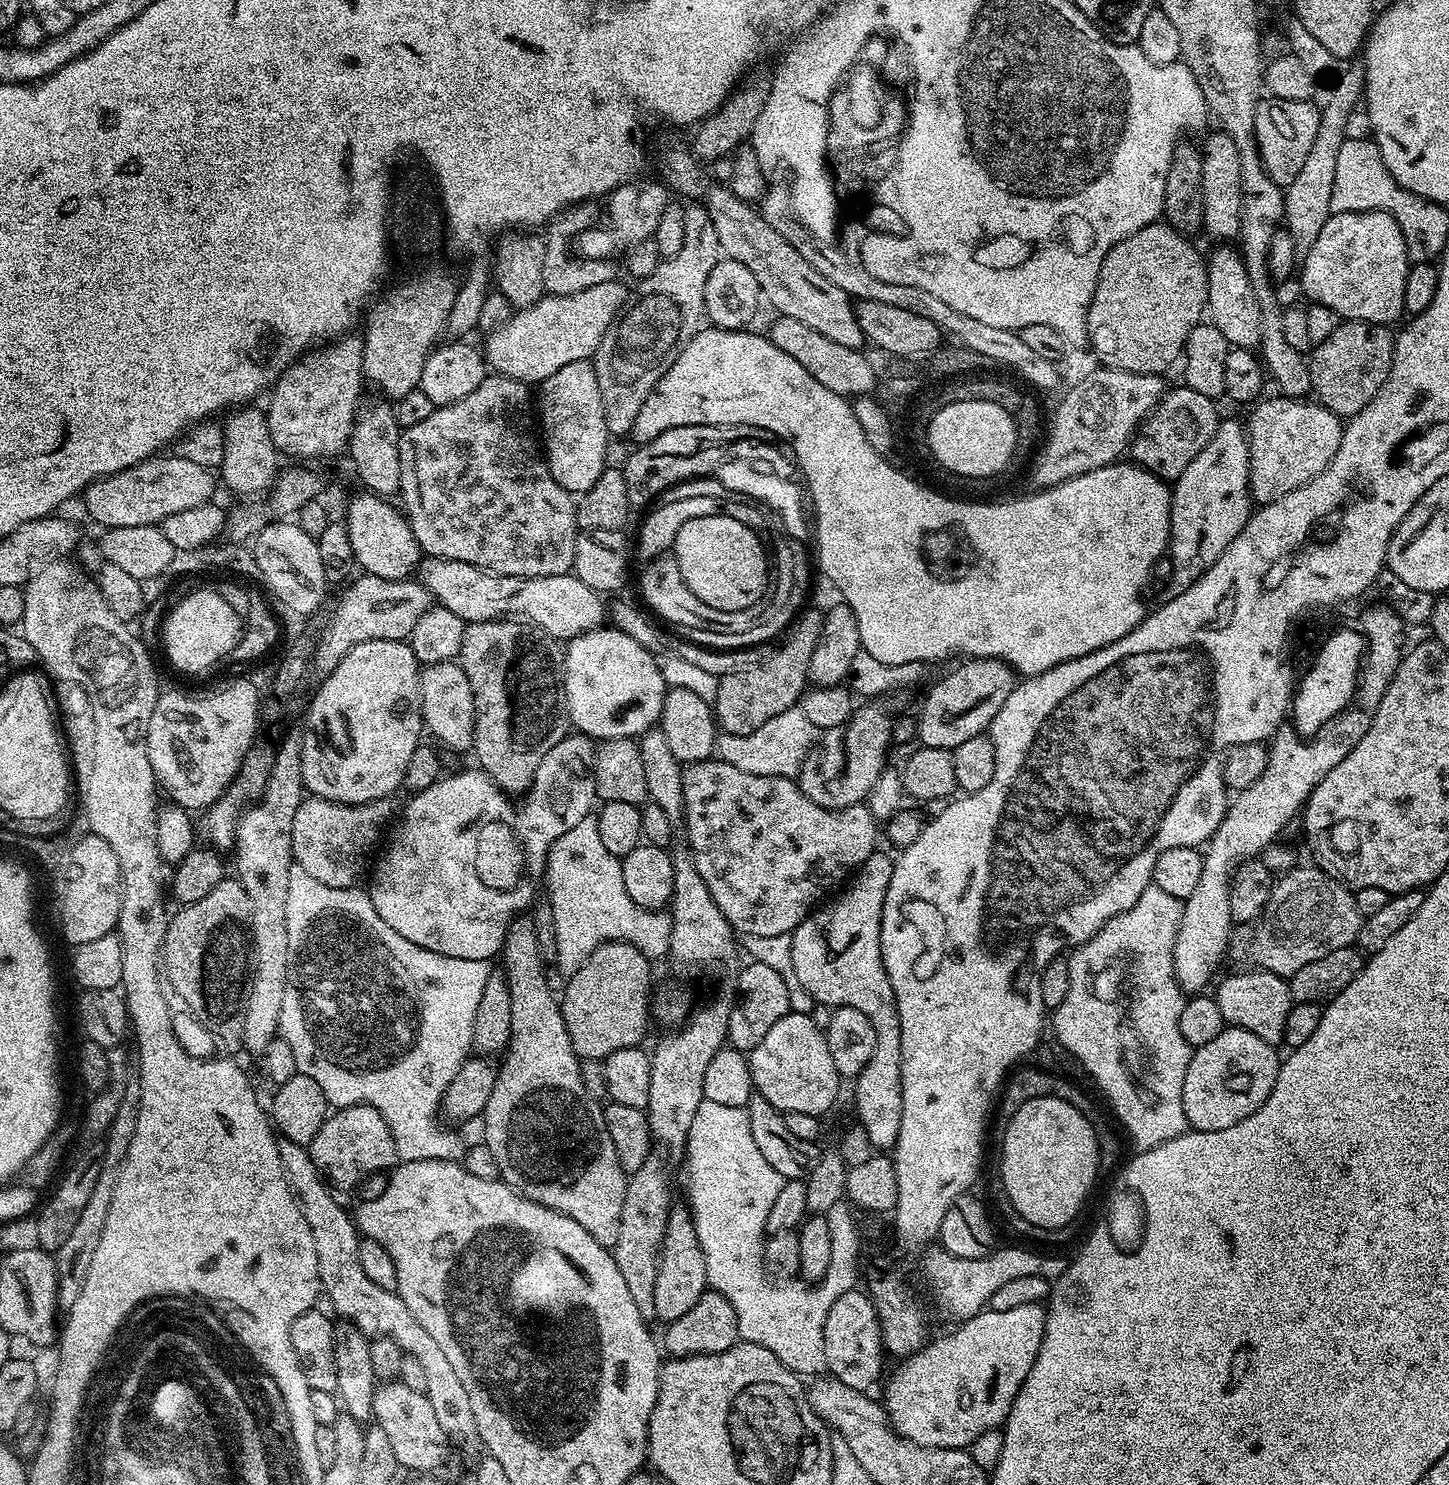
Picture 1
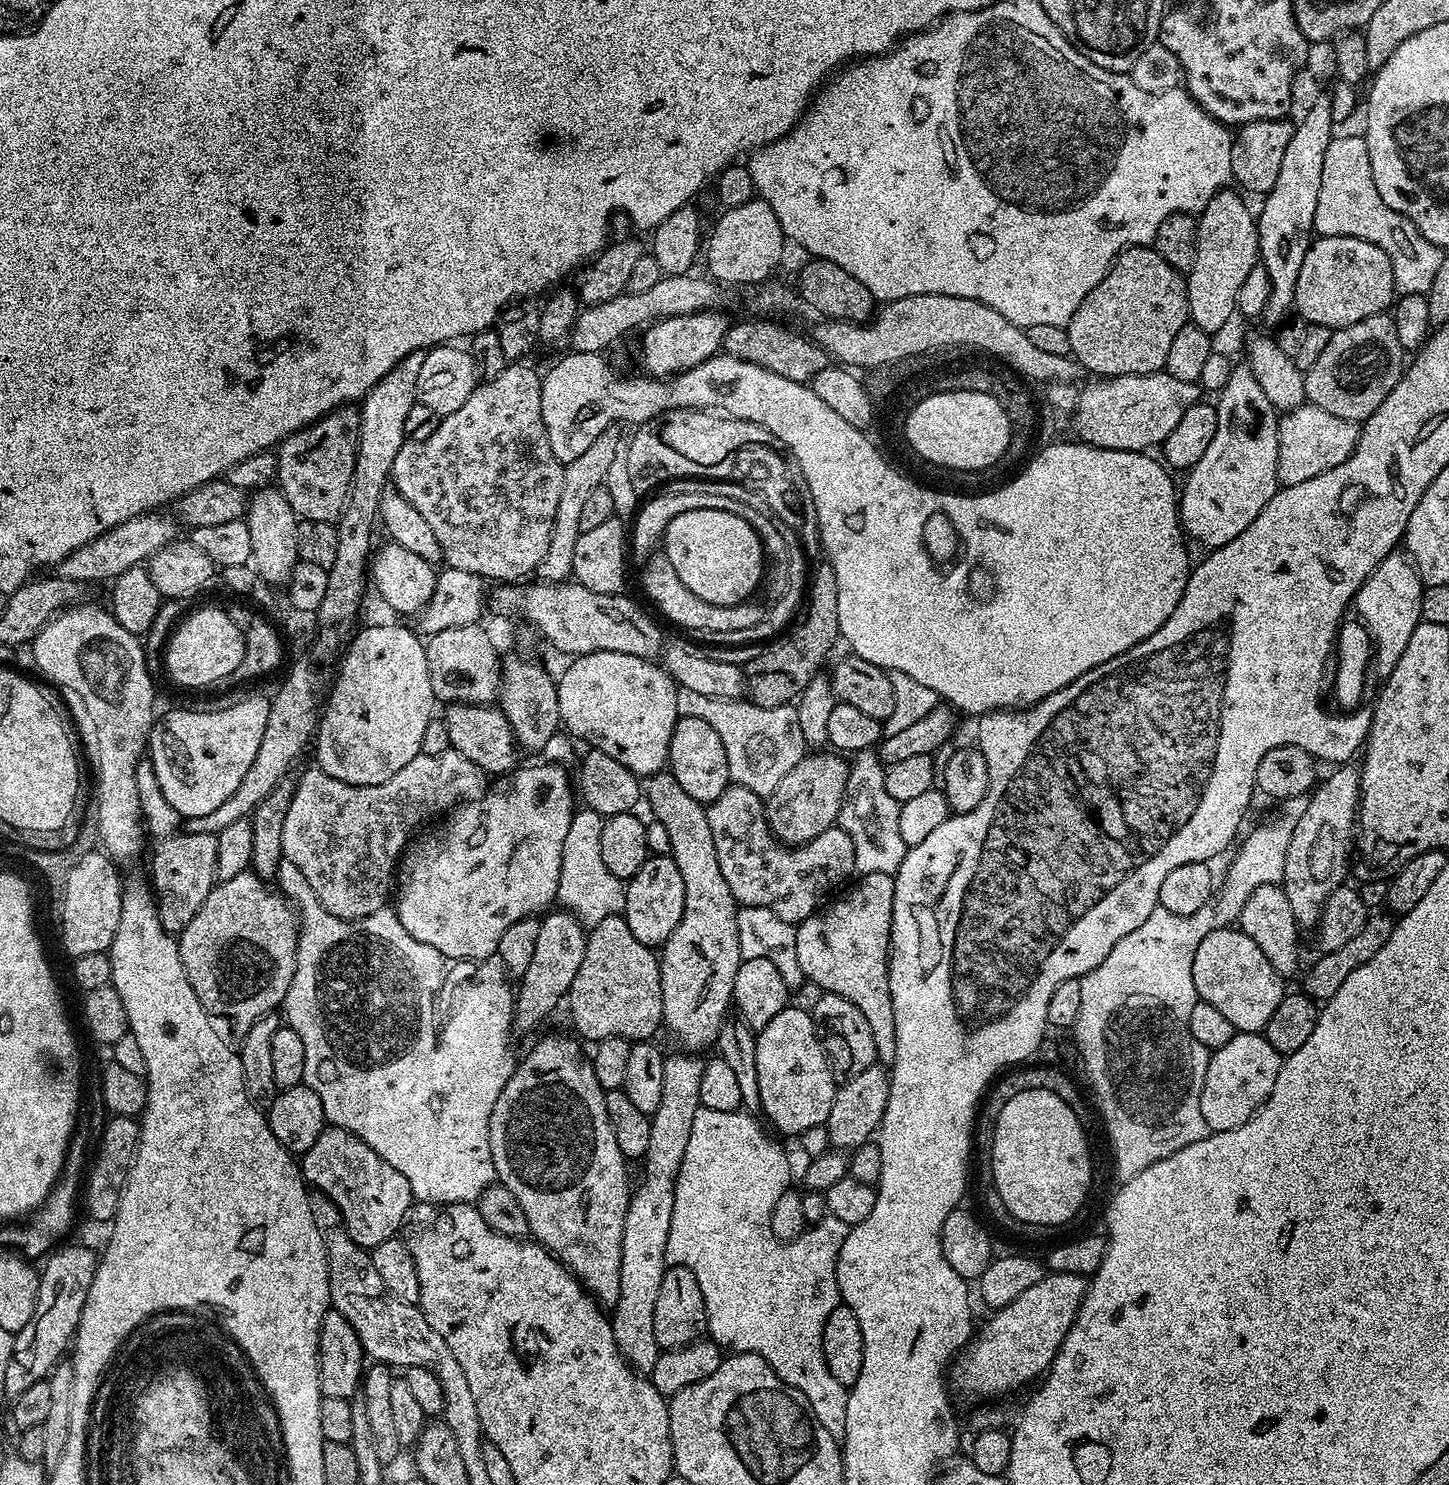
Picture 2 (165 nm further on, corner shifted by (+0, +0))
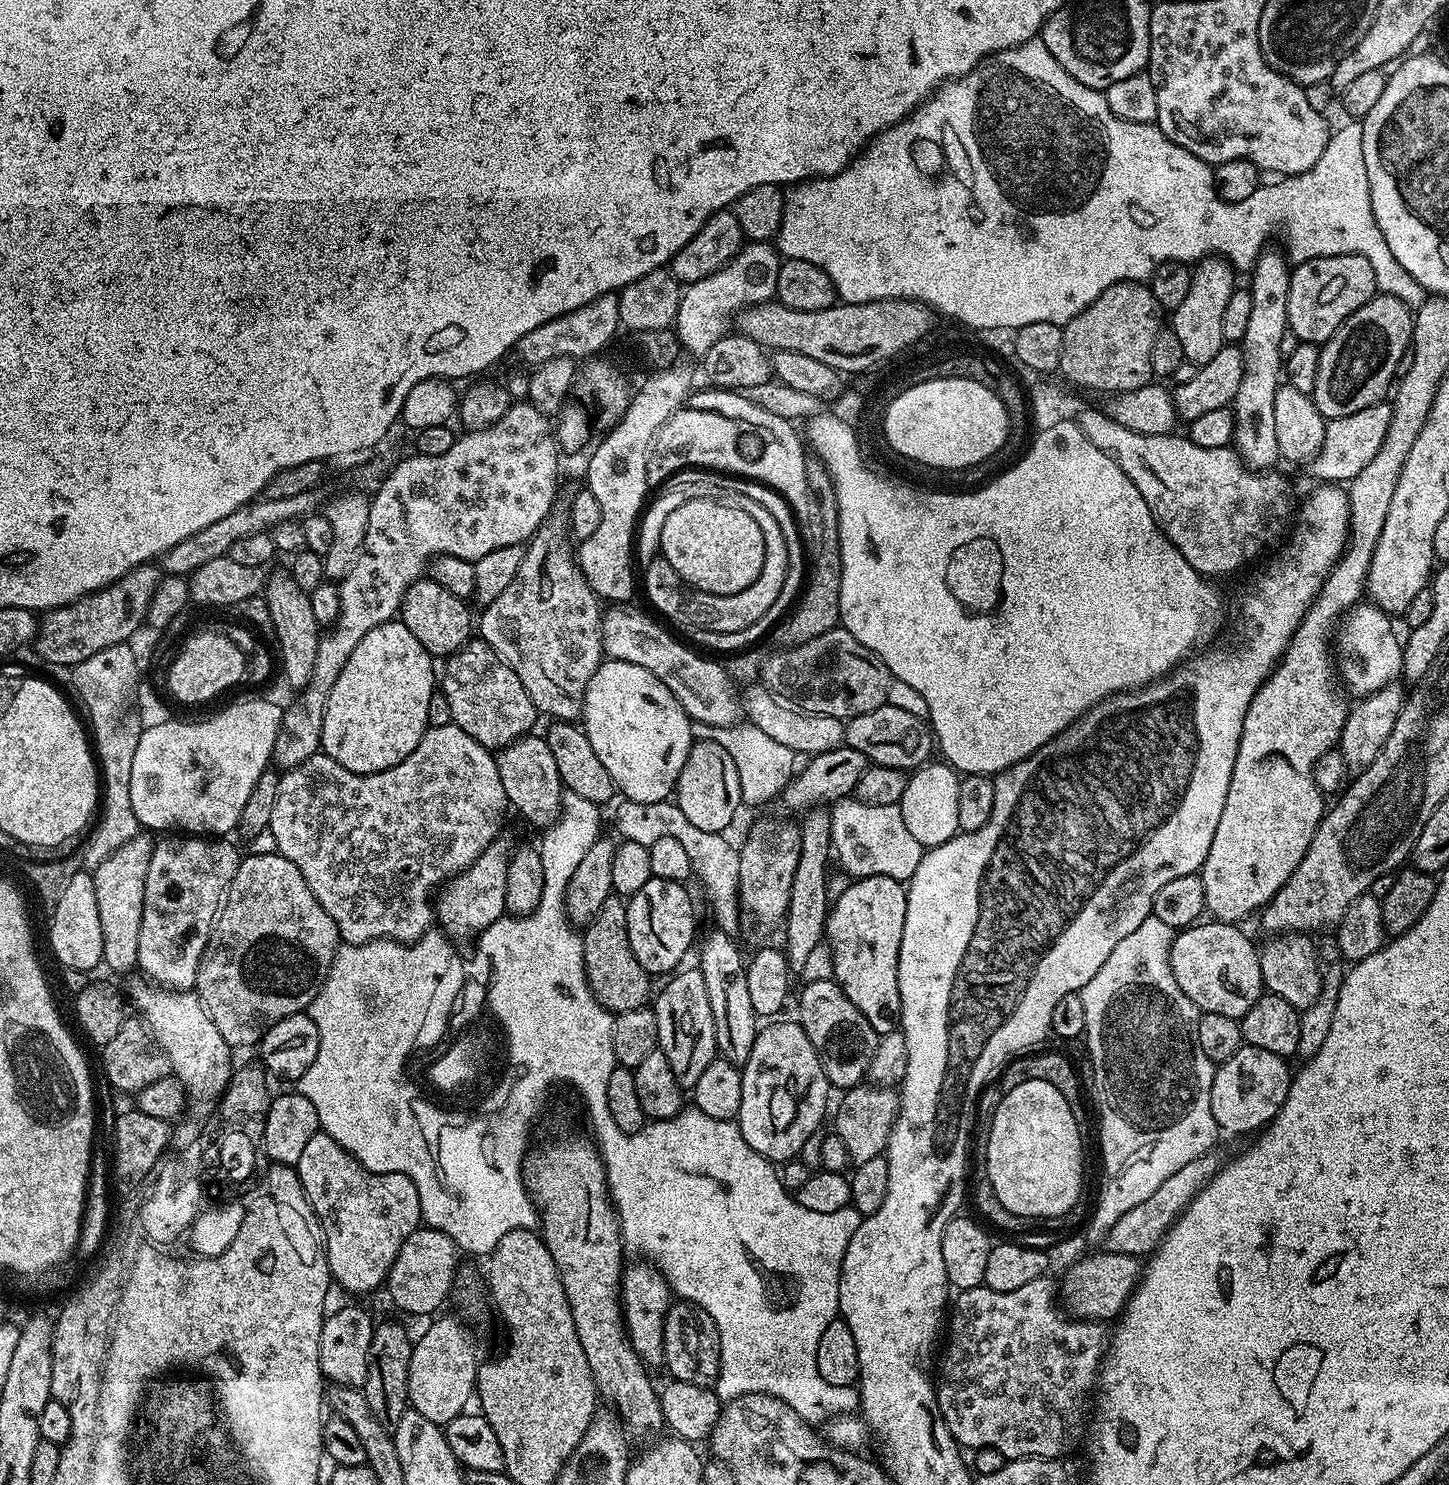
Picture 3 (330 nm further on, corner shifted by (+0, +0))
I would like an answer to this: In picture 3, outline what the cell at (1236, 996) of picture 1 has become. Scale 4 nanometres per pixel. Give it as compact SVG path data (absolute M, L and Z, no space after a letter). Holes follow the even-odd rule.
M1197 922L1191 928L1175 933L1170 956L1172 973L1178 986L1182 986L1182 994L1186 994L1186 998L1190 998L1190 1002L1194 1002L1194 1006L1199 1008L1201 1012L1226 1014L1226 1018L1239 1020L1250 1010L1250 1006L1254 1006L1254 1002L1258 1002L1258 998L1265 991L1260 969L1260 953L1257 945L1252 945L1251 938L1235 923L1204 923Z

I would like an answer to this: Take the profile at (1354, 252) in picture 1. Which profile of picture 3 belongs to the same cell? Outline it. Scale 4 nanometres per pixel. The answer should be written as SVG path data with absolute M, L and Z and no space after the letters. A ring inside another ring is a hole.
M1354 252L1301 260L1292 268L1290 298L1286 298L1288 331L1305 344L1323 345L1338 331L1342 322L1354 314L1354 310L1361 308L1377 292L1374 266Z

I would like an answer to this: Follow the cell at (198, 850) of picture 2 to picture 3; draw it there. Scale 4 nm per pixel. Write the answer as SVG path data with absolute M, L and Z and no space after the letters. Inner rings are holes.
M188 834L184 840L164 840L155 845L146 876L146 890L142 902L142 934L138 934L138 958L136 963L157 985L168 990L192 990L196 986L196 975L202 954L208 945L212 925L220 915L228 887L242 859L228 838L201 838Z

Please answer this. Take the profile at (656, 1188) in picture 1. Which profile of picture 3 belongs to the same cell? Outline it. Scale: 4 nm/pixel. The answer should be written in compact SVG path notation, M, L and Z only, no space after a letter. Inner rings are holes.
M694 966L689 972L684 971L677 971L671 977L673 980L657 996L655 993L654 1013L658 1051L666 1054L666 1062L670 1062L670 1070L674 1072L678 1086L682 1090L691 1090L706 1070L706 1066L710 1066L710 1062L717 1059L718 1053L714 1014L710 1014L710 998L706 998L704 975Z

